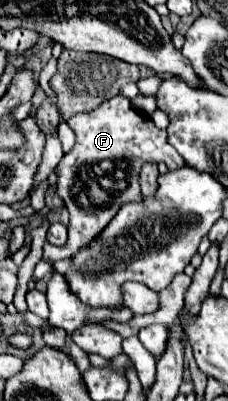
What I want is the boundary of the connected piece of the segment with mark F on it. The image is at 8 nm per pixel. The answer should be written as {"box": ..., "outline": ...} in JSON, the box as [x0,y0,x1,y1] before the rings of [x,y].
{"box":[56,94,186,258],"outline":[[[122,94],[104,100],[92,112],[74,114],[68,120],[68,126],[76,132],[76,144],[56,166],[56,194],[64,200],[70,212],[68,244],[64,246],[66,254],[60,258],[90,246],[124,204],[142,200],[140,168],[144,162],[164,162],[170,170],[186,164],[168,144],[166,132],[158,130],[150,118],[136,112],[132,102]]]}

